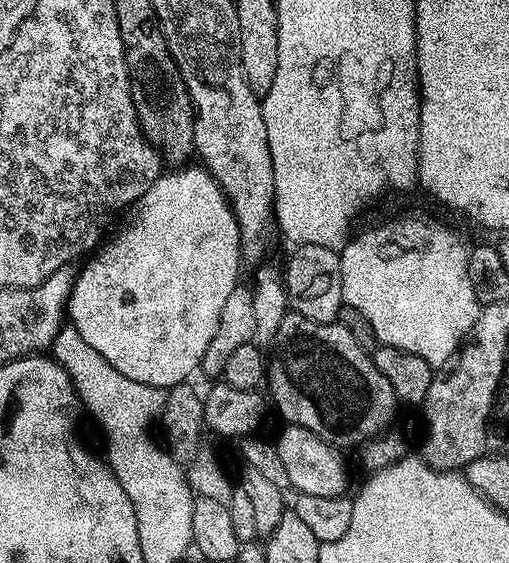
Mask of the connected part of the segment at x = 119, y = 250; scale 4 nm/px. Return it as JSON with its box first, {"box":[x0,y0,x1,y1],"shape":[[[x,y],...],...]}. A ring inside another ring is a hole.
{"box":[66,165,241,388],"shape":[[[191,165],[160,173],[158,180],[131,203],[125,214],[127,223],[116,232],[115,239],[98,251],[99,258],[88,257],[82,263],[83,271],[76,273],[67,301],[66,317],[81,332],[85,344],[101,352],[121,376],[160,388],[188,381],[190,374],[200,369],[205,350],[216,335],[225,299],[241,282],[239,225],[231,205],[207,167]]]}

